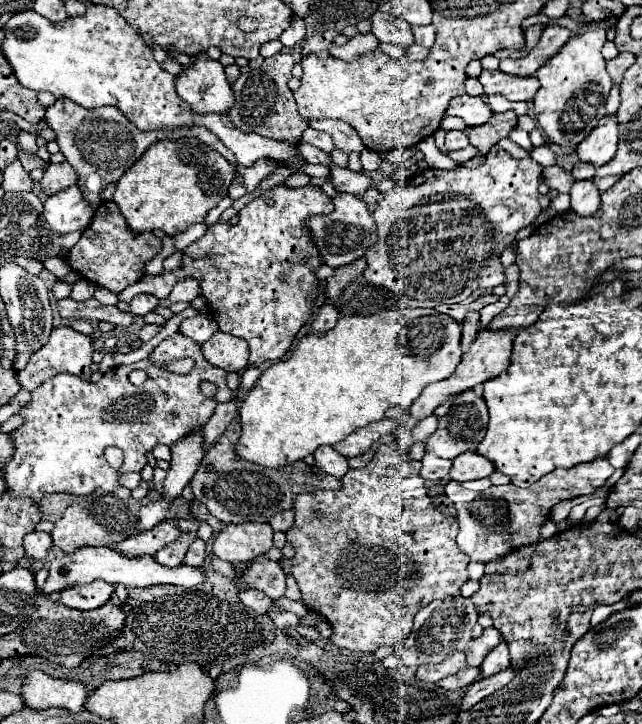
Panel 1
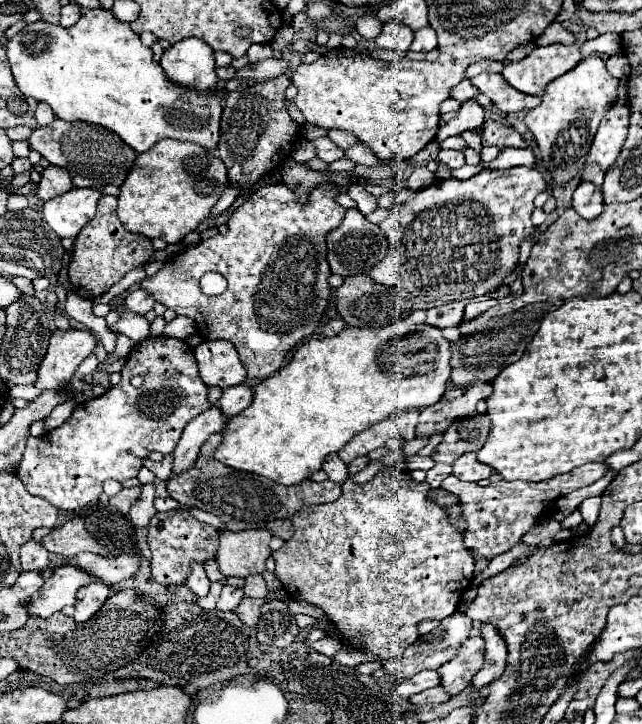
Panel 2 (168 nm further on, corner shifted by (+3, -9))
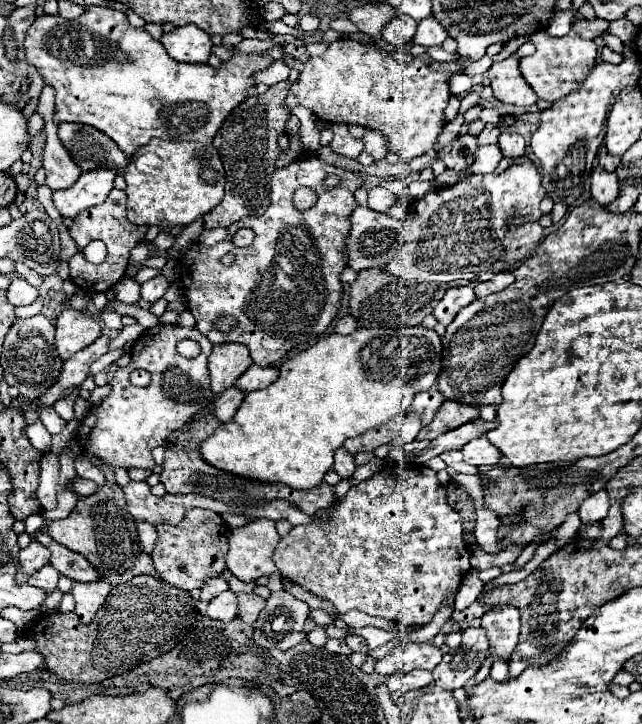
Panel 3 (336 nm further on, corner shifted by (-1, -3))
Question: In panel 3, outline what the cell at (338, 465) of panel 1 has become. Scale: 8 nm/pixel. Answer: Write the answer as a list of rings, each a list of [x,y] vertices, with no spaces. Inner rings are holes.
[[[339,447],[339,449],[335,451],[335,465],[333,465],[333,469],[335,469],[343,479],[351,477],[351,475],[353,475],[353,471],[355,471],[353,455],[349,455],[343,447]]]

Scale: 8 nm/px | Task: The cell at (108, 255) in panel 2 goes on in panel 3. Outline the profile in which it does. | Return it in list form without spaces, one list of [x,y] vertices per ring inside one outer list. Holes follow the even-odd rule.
[[[111,189],[109,197],[101,205],[81,211],[73,219],[73,225],[69,227],[69,233],[71,233],[71,237],[73,237],[73,241],[77,243],[77,249],[79,249],[69,259],[69,277],[83,291],[89,291],[89,293],[103,291],[105,293],[111,287],[115,287],[121,281],[121,277],[125,275],[125,269],[129,265],[129,251],[143,239],[143,235],[147,231],[147,227],[137,227],[137,225],[127,221],[127,217],[125,217],[125,201],[127,201],[125,191]],[[93,239],[101,239],[107,245],[107,257],[99,265],[93,265],[83,257],[83,247],[87,247]]]

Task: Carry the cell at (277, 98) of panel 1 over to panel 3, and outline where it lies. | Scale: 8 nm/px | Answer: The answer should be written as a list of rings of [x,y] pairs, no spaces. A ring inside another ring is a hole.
[[[281,81],[277,85],[271,85],[263,95],[259,97],[249,97],[245,99],[221,125],[217,131],[213,145],[223,161],[225,167],[225,197],[223,201],[203,215],[203,227],[205,229],[215,229],[215,227],[229,227],[231,223],[239,221],[241,217],[259,217],[261,213],[267,211],[269,207],[269,181],[275,167],[275,161],[281,153],[277,145],[277,135],[285,129],[287,117],[289,117],[289,107],[285,103],[289,95],[291,83]]]

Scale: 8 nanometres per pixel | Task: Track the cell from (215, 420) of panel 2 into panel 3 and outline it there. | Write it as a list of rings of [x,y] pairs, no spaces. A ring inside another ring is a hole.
[[[229,387],[229,389],[225,389],[221,395],[215,397],[213,415],[215,415],[221,423],[231,421],[233,415],[235,415],[235,411],[239,409],[243,397],[245,397],[245,393],[243,393],[239,387]]]

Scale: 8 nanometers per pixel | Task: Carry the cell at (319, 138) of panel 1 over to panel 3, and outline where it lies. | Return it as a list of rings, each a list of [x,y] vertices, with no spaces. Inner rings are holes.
[[[333,123],[331,129],[335,133],[335,137],[331,141],[331,149],[335,153],[339,153],[343,157],[351,157],[351,159],[357,159],[363,153],[363,139],[351,137],[345,123]]]

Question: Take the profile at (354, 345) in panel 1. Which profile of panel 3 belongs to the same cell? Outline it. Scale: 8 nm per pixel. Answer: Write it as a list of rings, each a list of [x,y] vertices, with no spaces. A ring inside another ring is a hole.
[[[421,325],[409,331],[375,331],[359,327],[351,335],[327,335],[307,351],[287,359],[279,367],[279,379],[275,383],[247,393],[235,417],[229,423],[221,423],[219,429],[199,445],[199,453],[205,463],[225,473],[235,473],[237,477],[283,483],[291,489],[313,489],[333,467],[333,453],[345,439],[379,427],[405,411],[415,393],[435,385],[439,371],[441,339],[433,329]]]

